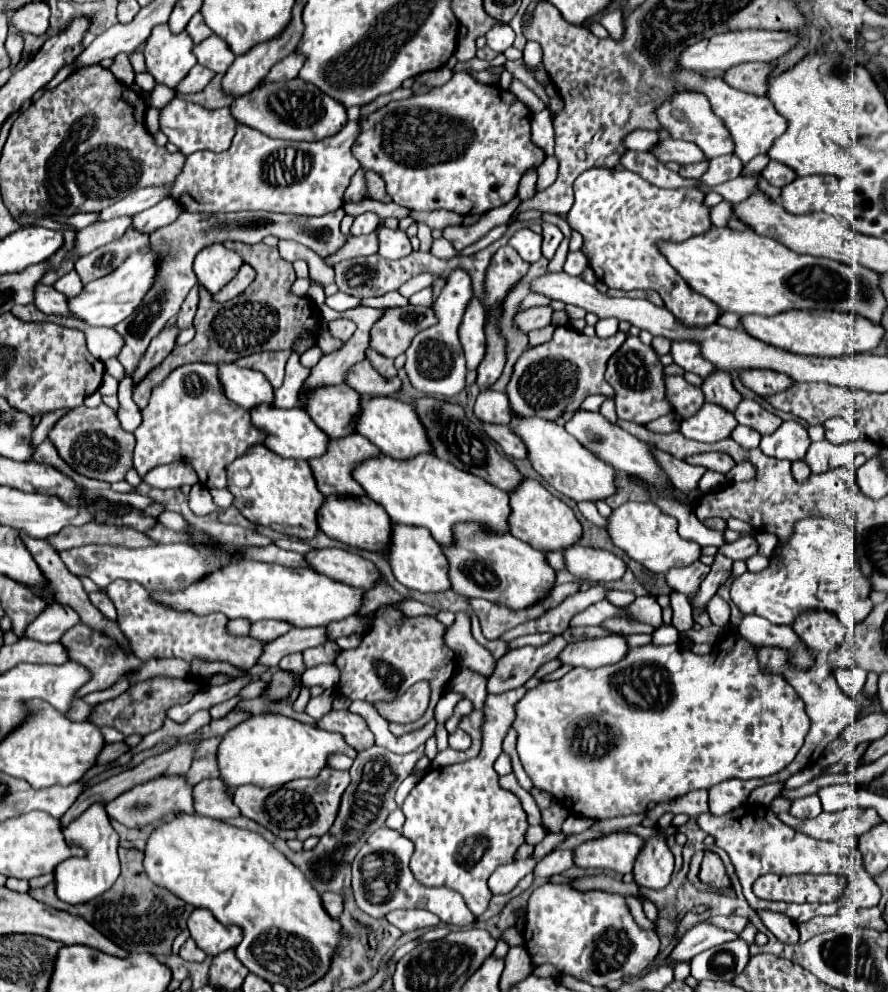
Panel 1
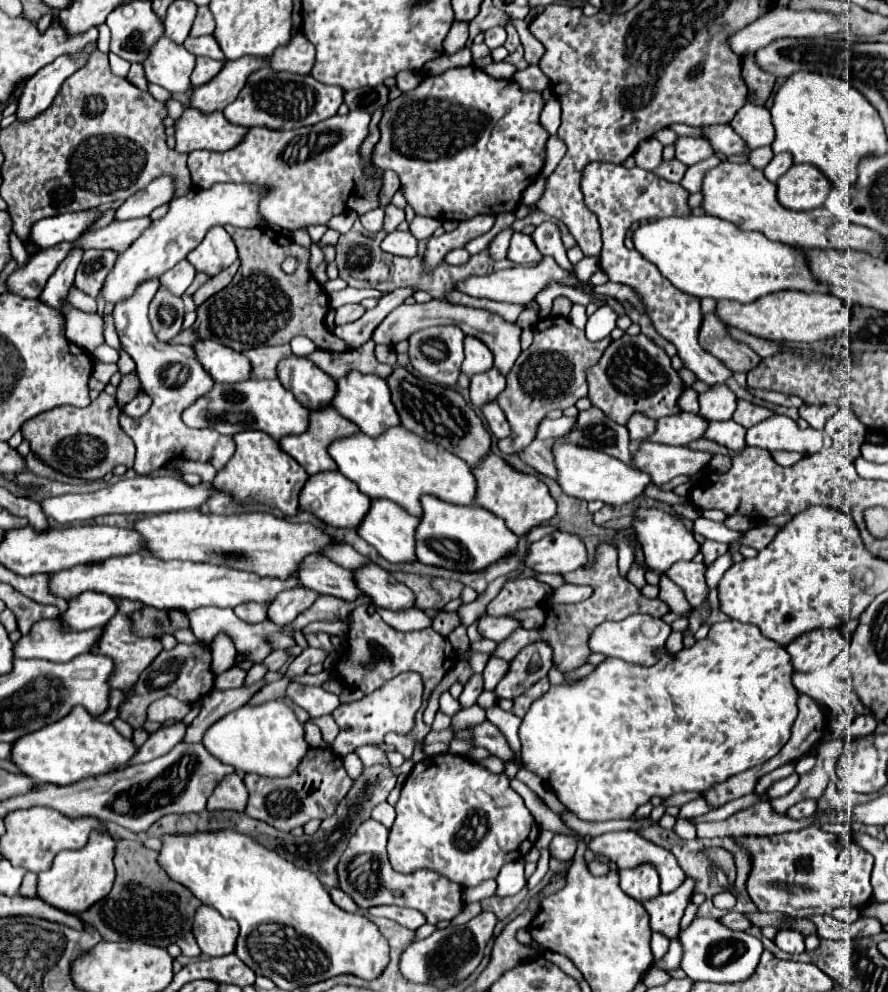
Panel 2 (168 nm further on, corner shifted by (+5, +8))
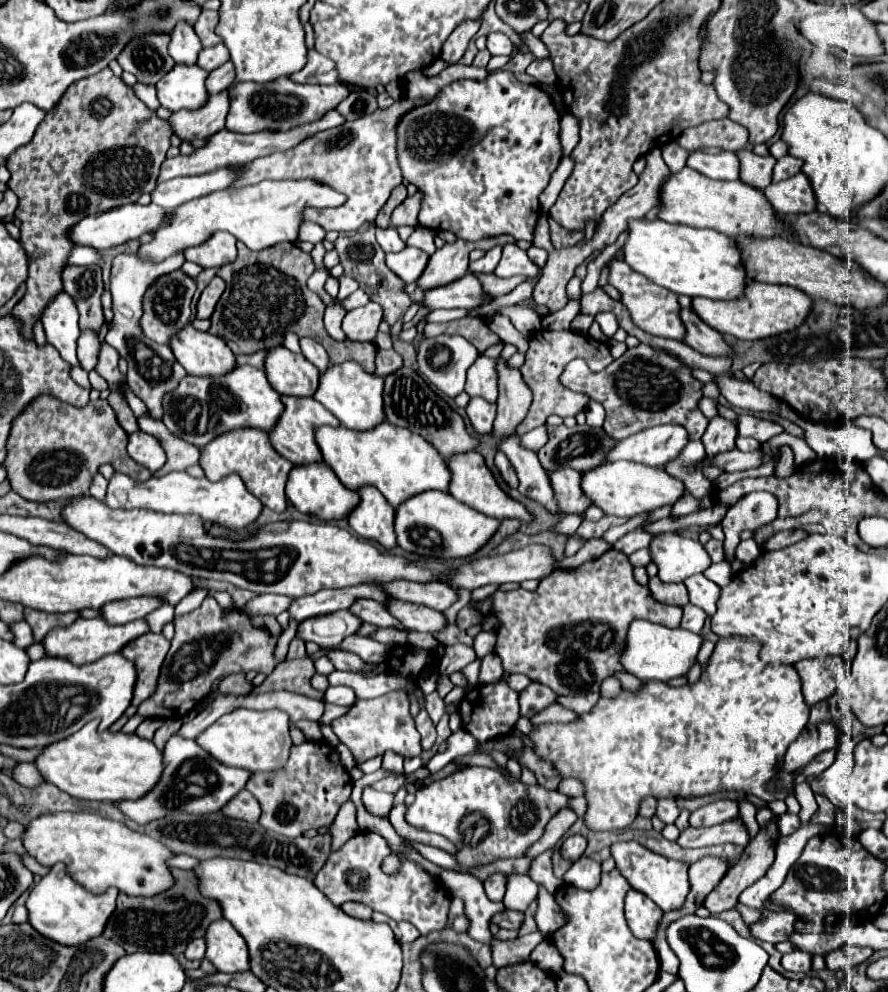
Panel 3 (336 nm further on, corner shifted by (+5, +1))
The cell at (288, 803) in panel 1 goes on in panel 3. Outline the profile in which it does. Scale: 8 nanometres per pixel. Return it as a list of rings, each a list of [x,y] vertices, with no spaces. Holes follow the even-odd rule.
[[[305,741],[301,745],[293,745],[291,747],[291,757],[287,759],[287,765],[283,765],[283,769],[273,769],[271,773],[253,773],[249,783],[247,783],[247,791],[251,791],[257,801],[261,803],[261,819],[259,823],[275,833],[281,833],[285,837],[299,837],[309,829],[319,829],[319,827],[329,827],[331,821],[335,819],[339,807],[349,799],[351,795],[351,787],[353,781],[349,777],[349,773],[343,769],[341,761],[339,761],[339,753],[335,751],[335,747],[323,743],[323,741]]]

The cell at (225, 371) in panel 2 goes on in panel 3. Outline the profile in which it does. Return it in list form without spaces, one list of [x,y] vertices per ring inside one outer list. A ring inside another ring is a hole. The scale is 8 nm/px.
[[[191,323],[171,337],[169,347],[189,375],[215,377],[225,375],[235,367],[235,355],[227,343],[211,333],[197,331]]]

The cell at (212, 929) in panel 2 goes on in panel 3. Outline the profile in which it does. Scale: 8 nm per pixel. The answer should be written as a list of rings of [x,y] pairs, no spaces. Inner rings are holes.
[[[227,919],[211,923],[205,933],[205,941],[207,941],[205,957],[217,967],[217,971],[221,973],[249,971],[251,965],[247,943]]]

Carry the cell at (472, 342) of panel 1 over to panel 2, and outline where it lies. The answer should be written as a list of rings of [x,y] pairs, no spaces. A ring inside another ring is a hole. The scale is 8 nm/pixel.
[[[465,336],[465,360],[463,360],[463,372],[467,376],[473,376],[477,372],[485,372],[493,366],[493,354],[487,350],[483,342],[477,338]]]

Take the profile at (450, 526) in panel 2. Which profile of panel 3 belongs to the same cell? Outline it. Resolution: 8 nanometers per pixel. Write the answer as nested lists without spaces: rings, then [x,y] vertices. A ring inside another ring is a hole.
[[[423,491],[417,497],[409,497],[395,509],[395,535],[397,545],[407,553],[417,553],[423,557],[441,557],[441,559],[455,559],[455,557],[471,557],[477,553],[489,537],[497,531],[499,521],[455,501],[449,493],[443,491]]]

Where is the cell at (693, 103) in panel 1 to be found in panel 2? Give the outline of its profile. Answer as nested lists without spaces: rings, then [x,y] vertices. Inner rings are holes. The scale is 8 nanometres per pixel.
[[[729,124],[703,126],[701,128],[701,136],[711,142],[711,146],[713,146],[715,152],[721,152],[723,156],[747,152],[745,150],[745,142],[741,140],[741,136]]]

